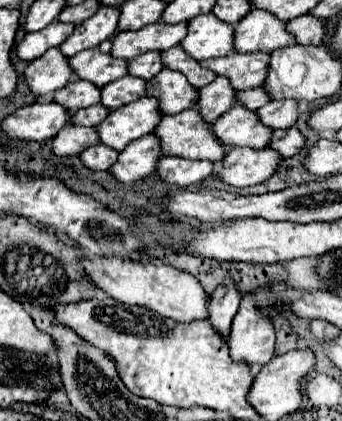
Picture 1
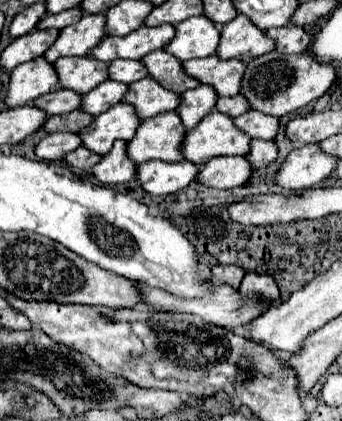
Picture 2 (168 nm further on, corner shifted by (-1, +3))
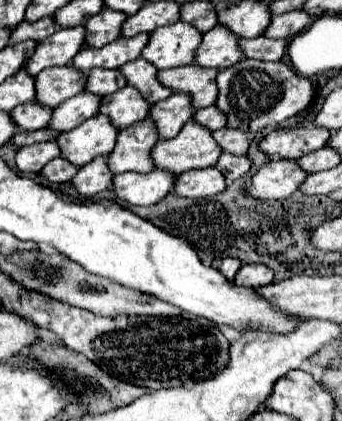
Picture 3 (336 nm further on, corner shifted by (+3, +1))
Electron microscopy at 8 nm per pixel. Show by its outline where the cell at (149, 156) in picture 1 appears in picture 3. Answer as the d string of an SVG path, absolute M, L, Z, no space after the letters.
M104 155L96 157L92 163L84 165L72 179L74 187L84 195L84 197L94 197L96 193L102 193L112 187L114 173L108 169L108 161Z

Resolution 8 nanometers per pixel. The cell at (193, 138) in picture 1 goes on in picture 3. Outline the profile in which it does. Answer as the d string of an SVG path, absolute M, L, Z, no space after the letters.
M146 117L144 121L134 123L118 133L118 141L114 151L108 155L108 167L112 173L124 171L138 171L148 173L156 165L152 163L152 147L160 139L156 123Z

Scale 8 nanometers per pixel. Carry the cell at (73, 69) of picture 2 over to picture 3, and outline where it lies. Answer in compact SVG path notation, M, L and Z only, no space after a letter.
M74 65L48 67L36 75L36 101L54 109L84 91L86 79L86 73Z

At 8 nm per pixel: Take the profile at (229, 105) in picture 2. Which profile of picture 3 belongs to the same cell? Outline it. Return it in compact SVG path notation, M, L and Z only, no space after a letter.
M212 105L212 107L198 109L194 113L194 121L200 123L200 125L204 125L204 127L208 127L210 131L216 131L216 129L220 129L220 127L226 125L226 115L218 107Z

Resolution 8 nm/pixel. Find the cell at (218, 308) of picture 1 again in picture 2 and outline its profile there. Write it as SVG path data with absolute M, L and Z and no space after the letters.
M216 265L216 267L212 267L214 279L218 279L222 283L230 283L234 289L240 287L240 281L242 281L244 273L246 271L242 267L238 267L238 265Z

